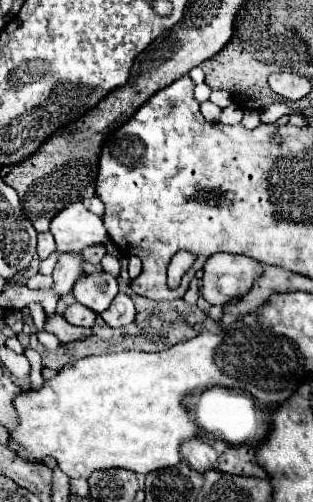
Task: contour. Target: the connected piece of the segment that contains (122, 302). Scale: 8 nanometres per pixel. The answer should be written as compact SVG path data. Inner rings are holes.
M118 293L116 299L112 301L112 305L104 313L100 313L104 323L110 327L124 327L134 321L134 315L136 315L134 301L124 293Z

